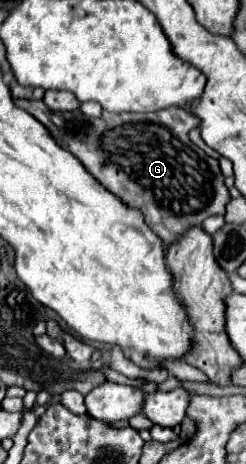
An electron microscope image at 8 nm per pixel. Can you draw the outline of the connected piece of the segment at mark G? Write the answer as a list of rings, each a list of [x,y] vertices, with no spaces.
[[[16,100],[16,106],[32,114],[46,128],[48,120],[52,120],[58,128],[58,144],[68,148],[102,186],[128,206],[140,208],[146,224],[164,240],[164,246],[172,244],[190,226],[202,224],[208,216],[224,214],[230,192],[224,186],[218,160],[210,158],[188,136],[200,124],[190,112],[164,108],[146,114],[102,112],[102,116],[90,118],[78,110],[52,112],[42,100]]]

